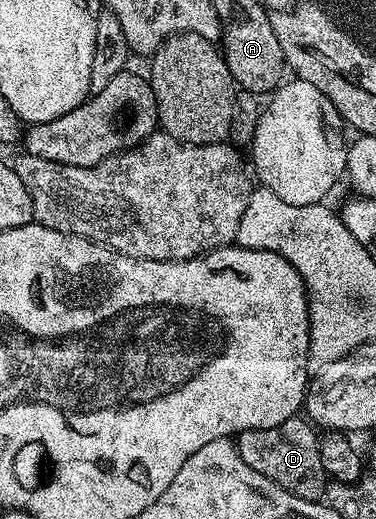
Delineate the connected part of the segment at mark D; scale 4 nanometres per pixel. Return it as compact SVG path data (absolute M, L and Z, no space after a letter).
M302 416L287 419L273 428L255 428L239 433L234 443L238 454L242 454L242 462L250 466L250 470L258 470L270 482L278 482L290 494L298 498L319 501L326 492L326 477L322 458L320 457L320 441L315 427Z

